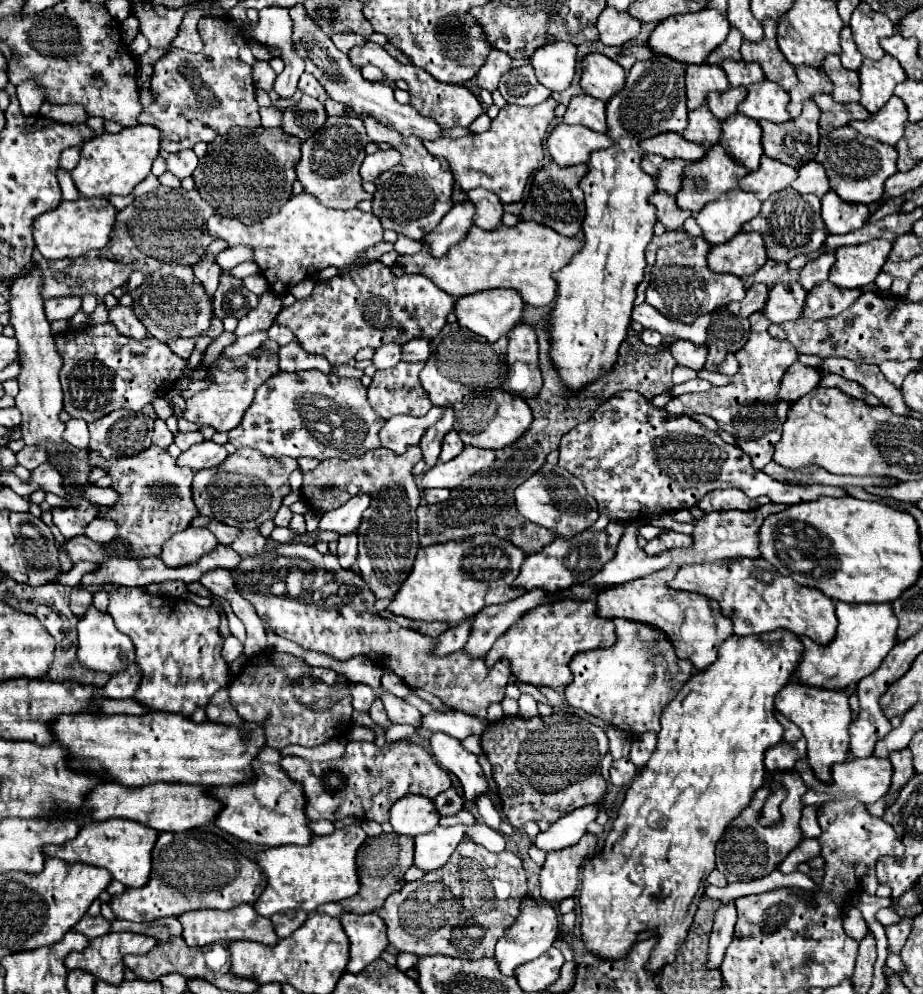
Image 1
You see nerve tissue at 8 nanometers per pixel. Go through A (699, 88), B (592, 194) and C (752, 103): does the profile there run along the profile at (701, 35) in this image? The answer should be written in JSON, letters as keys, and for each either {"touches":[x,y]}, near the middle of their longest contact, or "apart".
{"A":{"touches":[695,64]},"B":{"touches":[671,58]},"C":"apart"}

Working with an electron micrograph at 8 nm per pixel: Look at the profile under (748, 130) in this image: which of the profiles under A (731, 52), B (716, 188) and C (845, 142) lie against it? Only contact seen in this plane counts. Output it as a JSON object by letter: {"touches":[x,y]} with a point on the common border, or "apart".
{"A":"apart","B":{"touches":[733,158]},"C":"apart"}

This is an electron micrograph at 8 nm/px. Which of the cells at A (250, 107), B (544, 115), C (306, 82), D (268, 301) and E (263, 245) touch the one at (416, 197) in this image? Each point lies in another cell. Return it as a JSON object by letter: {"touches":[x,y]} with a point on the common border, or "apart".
{"A":"apart","B":{"touches":[441,158]},"C":"apart","D":"apart","E":{"touches":[379,220]}}

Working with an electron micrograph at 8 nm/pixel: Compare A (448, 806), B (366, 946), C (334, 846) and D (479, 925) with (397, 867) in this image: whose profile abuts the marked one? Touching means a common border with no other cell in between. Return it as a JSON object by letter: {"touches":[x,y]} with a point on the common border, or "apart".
{"A":"apart","B":{"touches":[361,913]},"C":{"touches":[357,872]},"D":{"touches":[390,894]}}

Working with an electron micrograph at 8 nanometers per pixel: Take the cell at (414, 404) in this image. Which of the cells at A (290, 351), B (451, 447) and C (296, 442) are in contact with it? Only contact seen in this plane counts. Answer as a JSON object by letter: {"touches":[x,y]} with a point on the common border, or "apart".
{"A":"apart","B":"apart","C":{"touches":[371,406]}}

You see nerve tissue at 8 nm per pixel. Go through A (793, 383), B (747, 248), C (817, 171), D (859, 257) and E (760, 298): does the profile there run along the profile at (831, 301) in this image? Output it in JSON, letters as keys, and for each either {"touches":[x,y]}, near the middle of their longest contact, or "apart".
{"A":"apart","B":"apart","C":"apart","D":{"touches":[842,286]},"E":"apart"}

